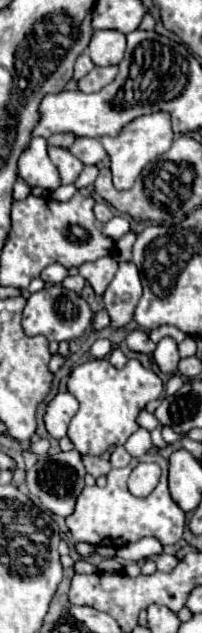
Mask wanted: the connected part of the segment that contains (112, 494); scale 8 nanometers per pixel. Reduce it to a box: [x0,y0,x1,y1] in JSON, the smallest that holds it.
[65,453,185,547]

